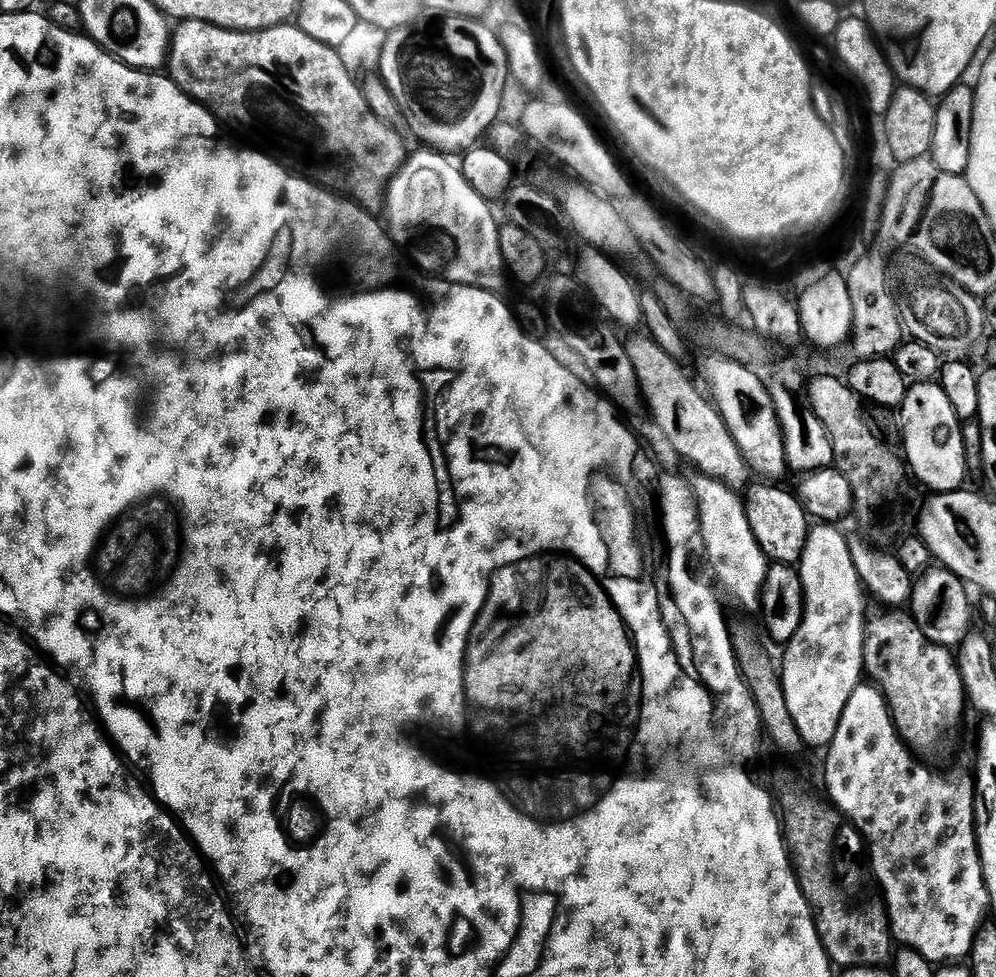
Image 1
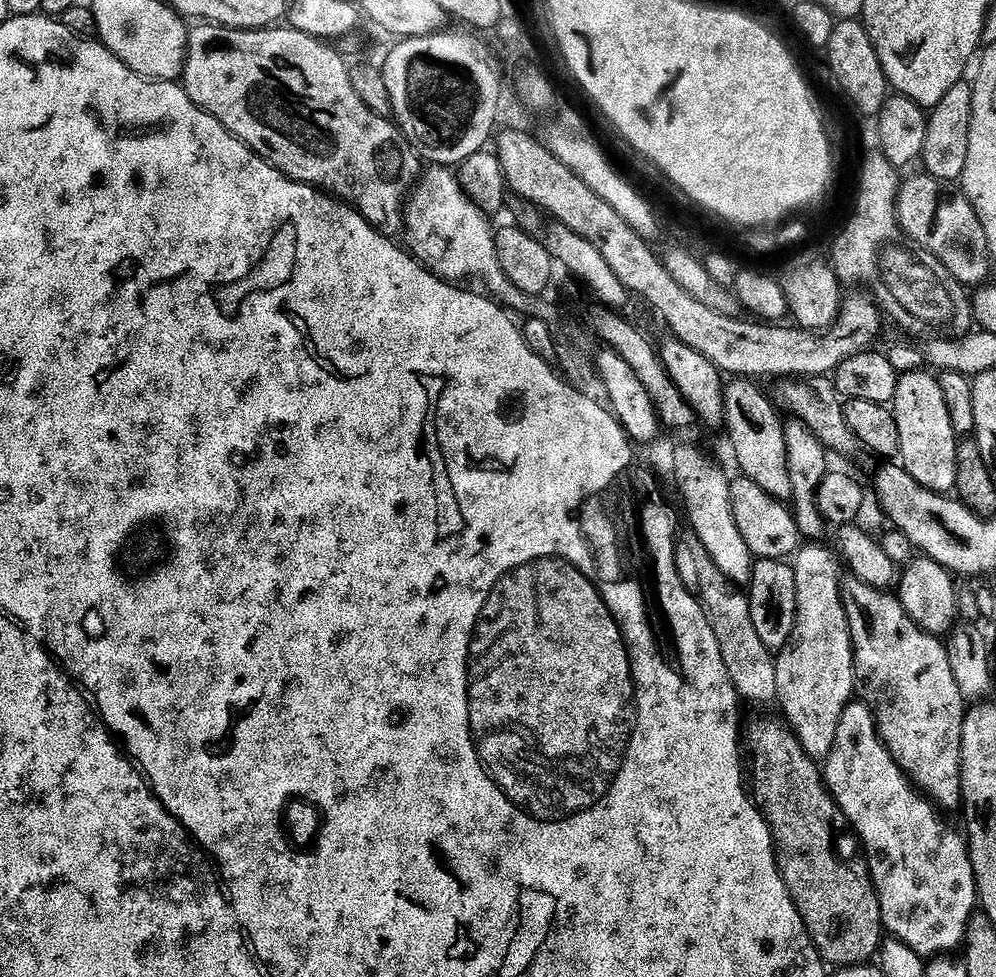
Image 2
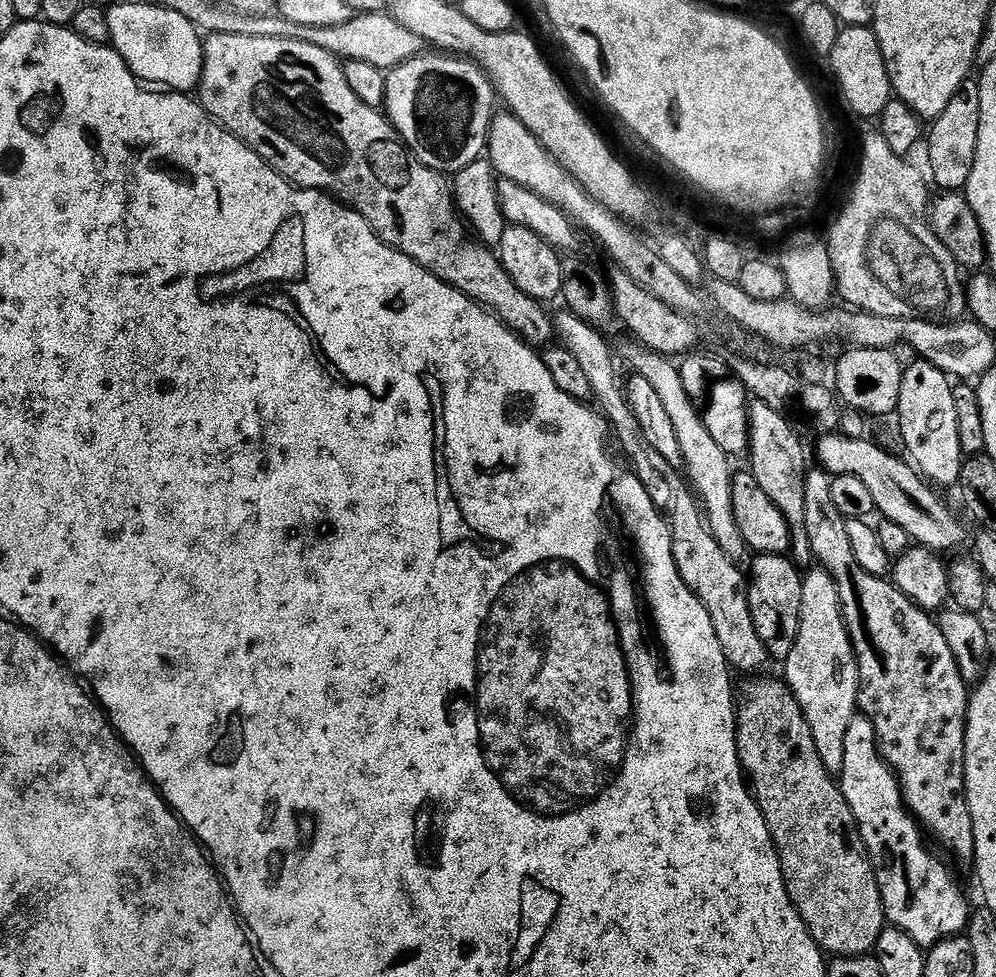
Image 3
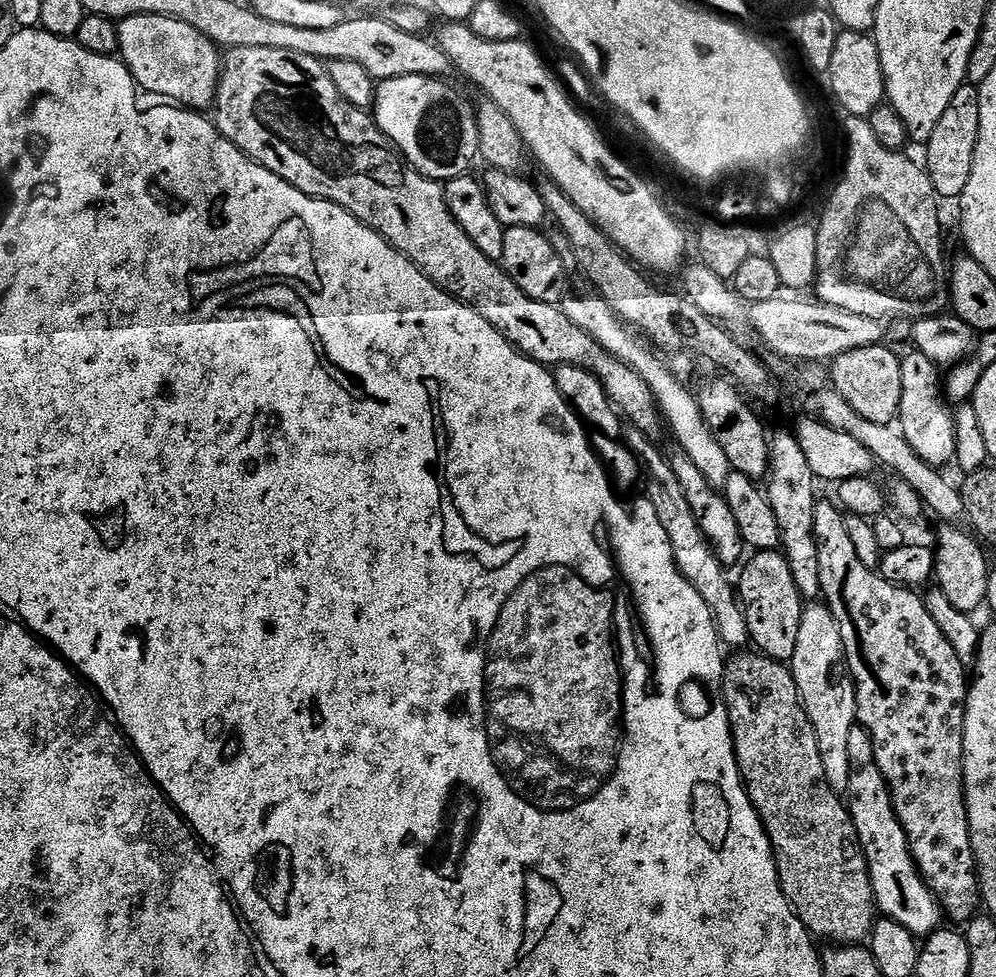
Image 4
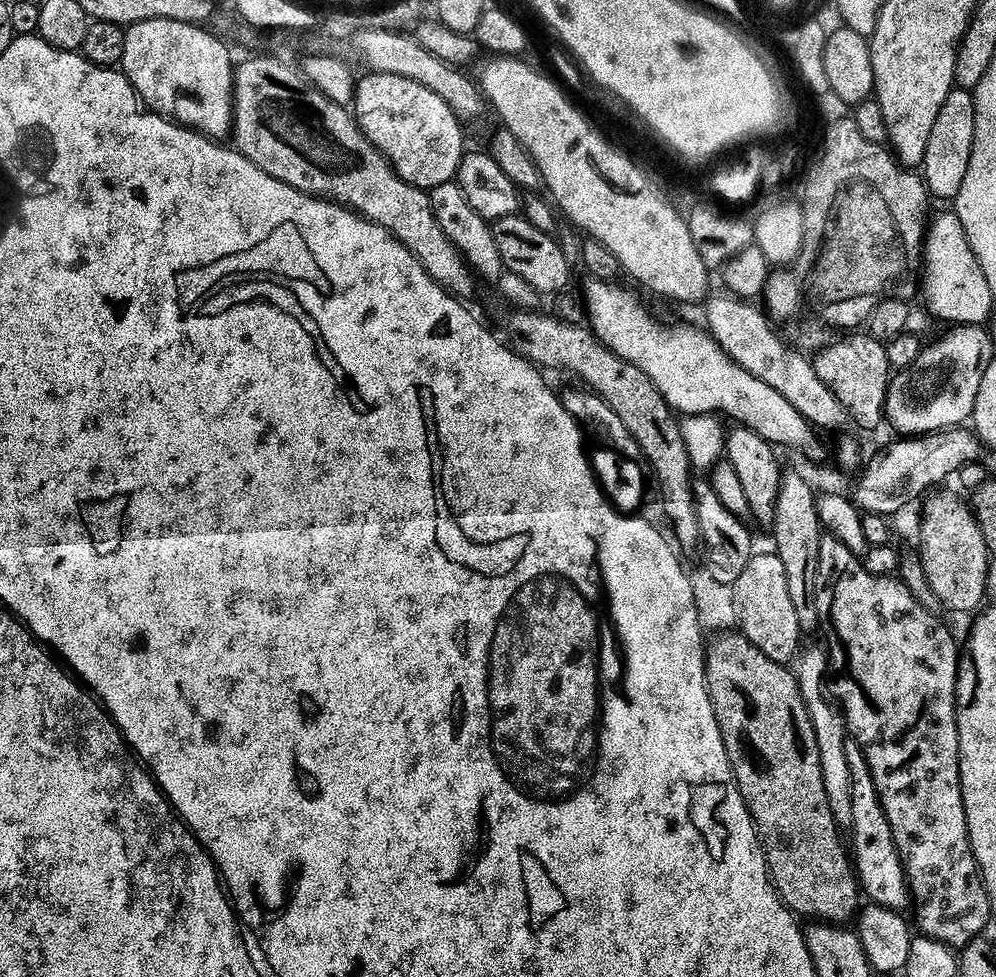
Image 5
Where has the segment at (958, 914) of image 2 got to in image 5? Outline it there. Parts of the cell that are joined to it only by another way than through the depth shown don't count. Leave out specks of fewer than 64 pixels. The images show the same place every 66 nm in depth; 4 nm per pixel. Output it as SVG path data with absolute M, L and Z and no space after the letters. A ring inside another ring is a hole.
M849 743L846 750L846 758L850 762L850 774L852 775L852 801L854 802L854 818L851 829L856 832L856 852L854 848L854 867L858 873L860 886L865 897L868 896L873 905L883 908L891 908L895 912L903 913L904 907L910 902L910 885L908 874L904 870L904 861L900 859L900 852L896 848L896 839L892 833L892 827L884 813L884 805L879 792L876 791L876 783L872 777L872 771L868 769L868 760L864 757L864 749L859 744Z

